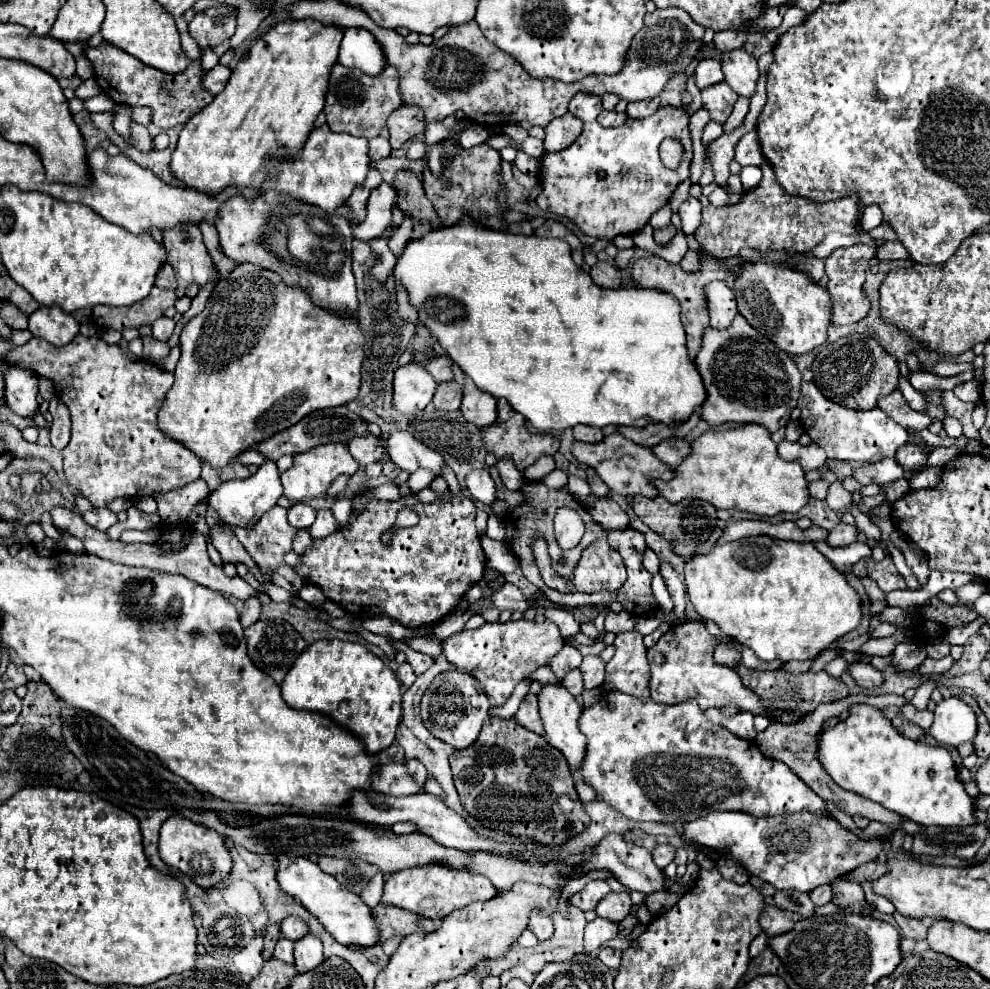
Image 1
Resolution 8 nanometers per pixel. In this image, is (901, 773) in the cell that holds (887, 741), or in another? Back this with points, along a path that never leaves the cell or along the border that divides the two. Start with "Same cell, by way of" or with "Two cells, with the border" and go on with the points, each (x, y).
Same cell, by way of (901, 752)

